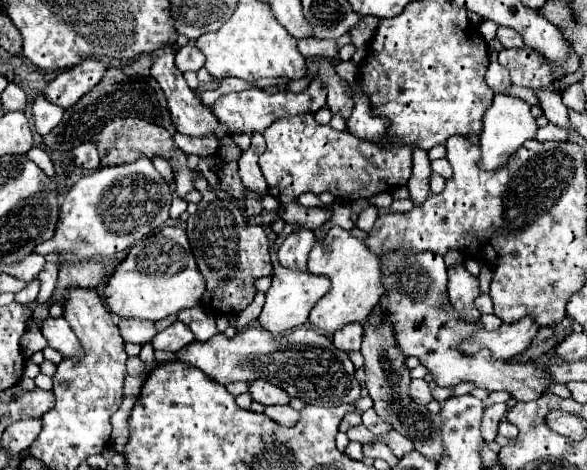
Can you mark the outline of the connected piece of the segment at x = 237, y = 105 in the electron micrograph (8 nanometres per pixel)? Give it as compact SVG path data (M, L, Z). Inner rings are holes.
M320 78L312 80L310 86L300 92L300 94L292 94L292 92L278 92L272 96L266 96L262 90L252 88L252 90L244 90L244 92L232 92L232 94L224 94L214 102L214 114L218 118L218 122L228 124L232 134L252 134L252 132L264 132L272 122L286 118L286 116L296 116L296 114L306 114L306 112L316 112L320 110L320 106L324 106L326 102L326 94L324 94L324 86L320 86Z

